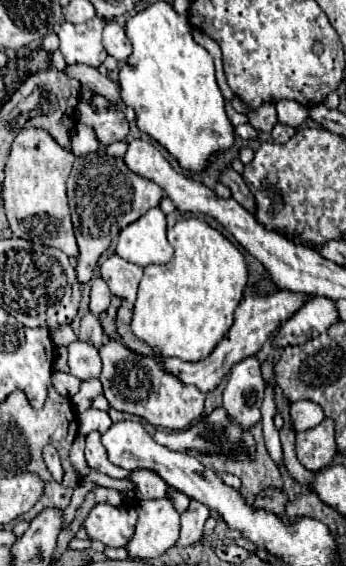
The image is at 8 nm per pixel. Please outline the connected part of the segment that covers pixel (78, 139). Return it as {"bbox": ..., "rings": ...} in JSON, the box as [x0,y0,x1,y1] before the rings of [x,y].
{"bbox":[72,125,99,157],"rings":[[[76,125],[76,129],[72,131],[72,153],[78,157],[78,155],[86,155],[86,153],[92,153],[99,148],[98,140],[92,129],[86,127],[86,125]]]}

